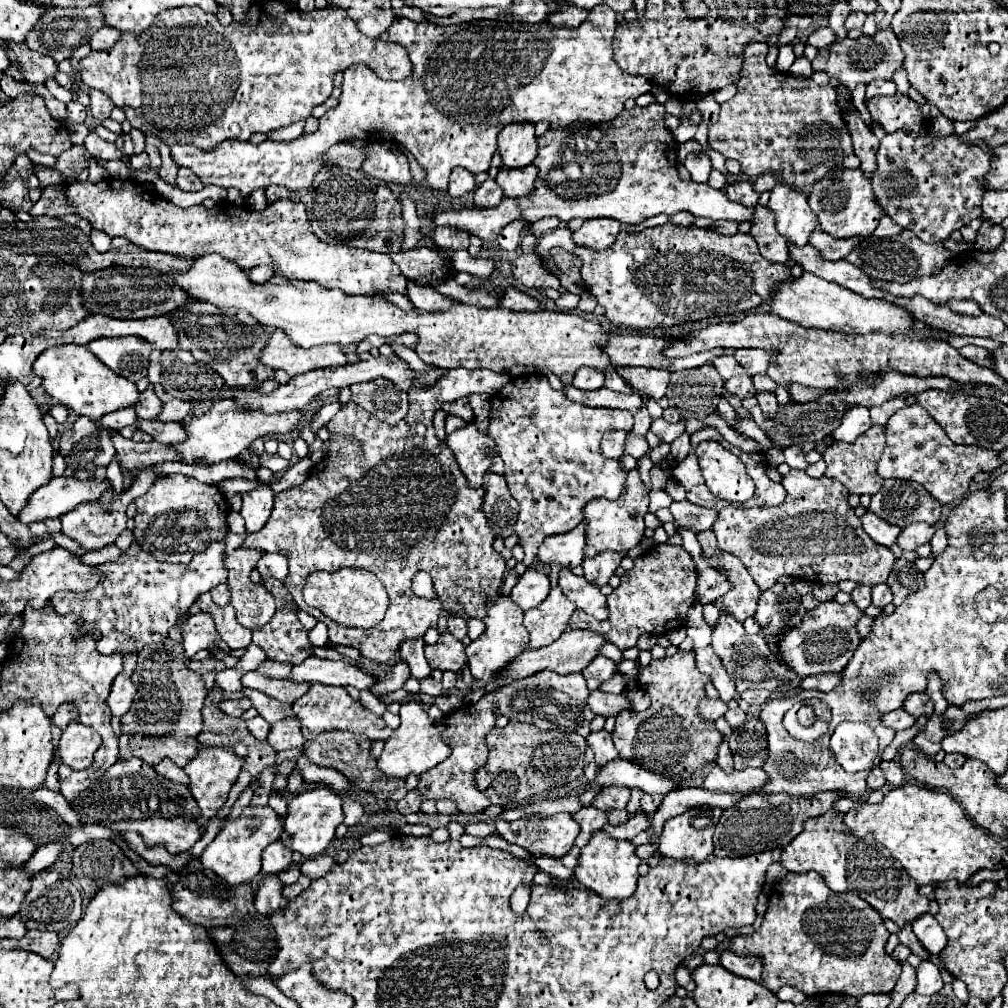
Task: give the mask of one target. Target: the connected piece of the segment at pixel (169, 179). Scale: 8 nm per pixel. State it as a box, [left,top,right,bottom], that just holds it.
[158,144,179,187]

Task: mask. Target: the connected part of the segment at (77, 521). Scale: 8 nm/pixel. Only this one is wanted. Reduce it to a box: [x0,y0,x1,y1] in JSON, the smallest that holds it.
[61,489,133,551]

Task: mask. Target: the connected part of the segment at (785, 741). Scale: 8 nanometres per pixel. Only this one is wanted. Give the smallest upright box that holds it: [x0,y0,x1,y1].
[757,697,867,797]

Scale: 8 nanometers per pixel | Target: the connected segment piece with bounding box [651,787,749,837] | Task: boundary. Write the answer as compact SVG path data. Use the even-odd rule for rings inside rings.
M679 787L675 791L669 791L663 797L661 807L657 809L657 813L651 817L651 827L653 827L653 835L657 837L663 829L663 823L675 815L685 813L687 809L693 807L721 807L721 809L729 809L733 805L737 805L743 797L747 797L749 793L715 793L715 791L705 791L703 787Z

